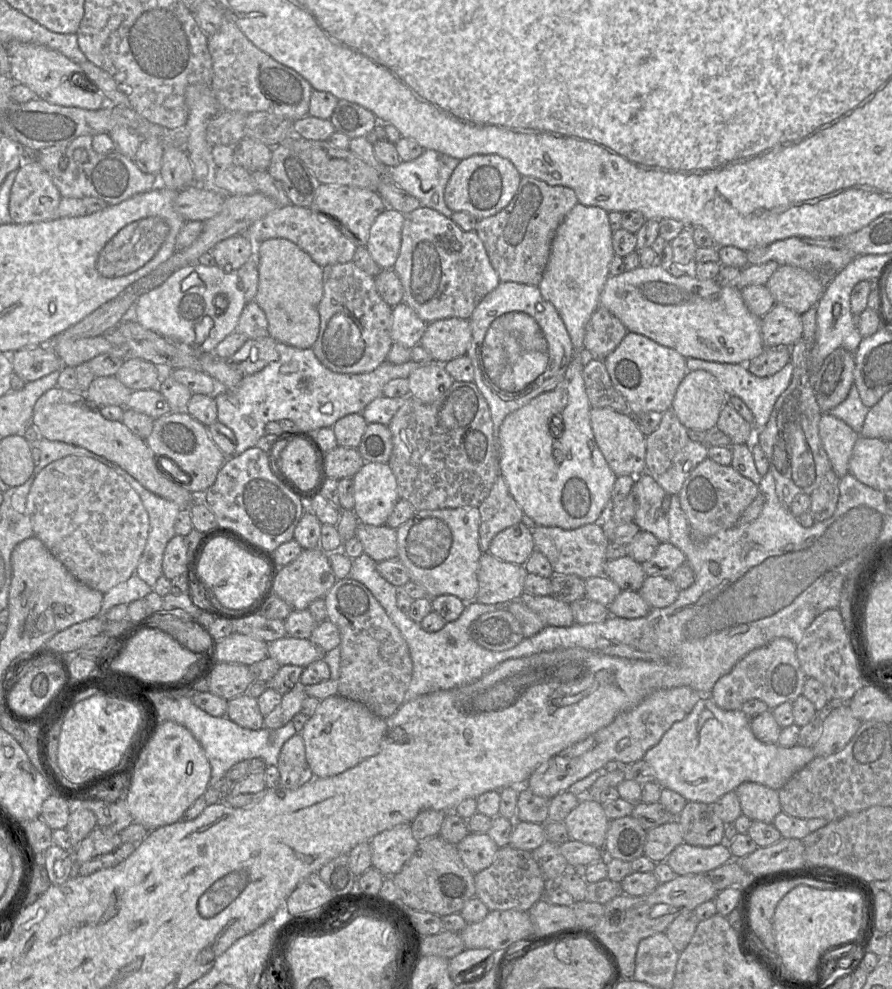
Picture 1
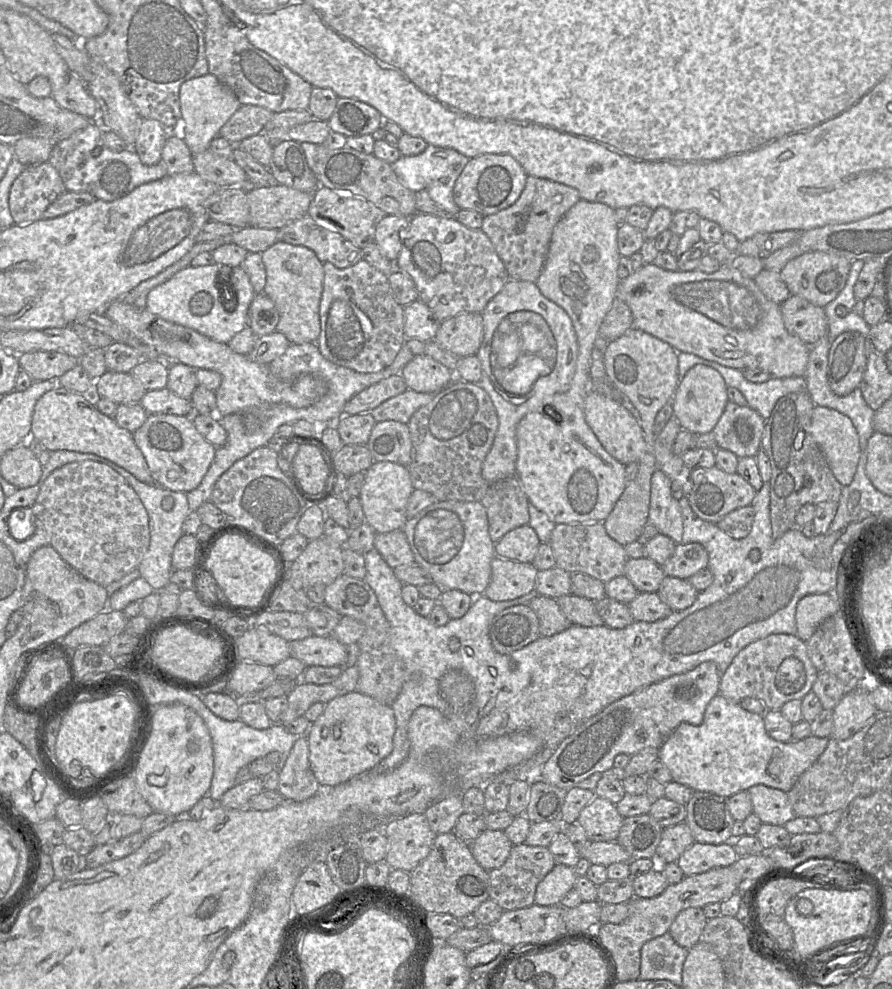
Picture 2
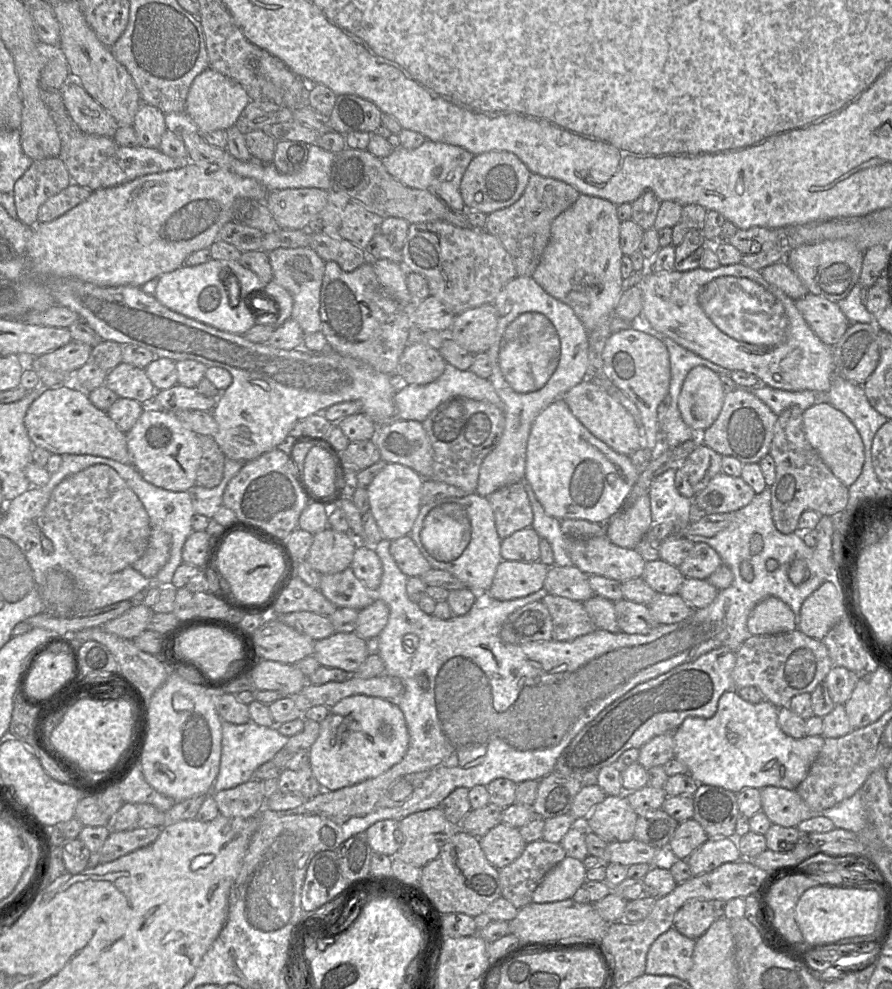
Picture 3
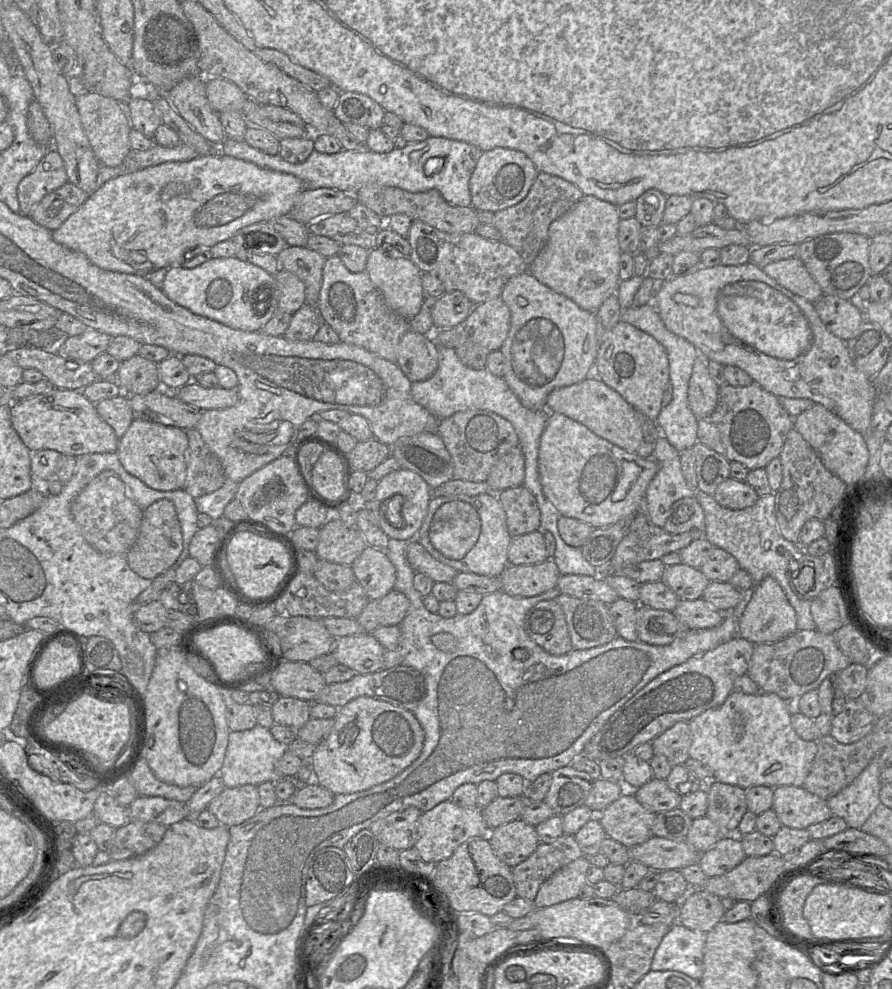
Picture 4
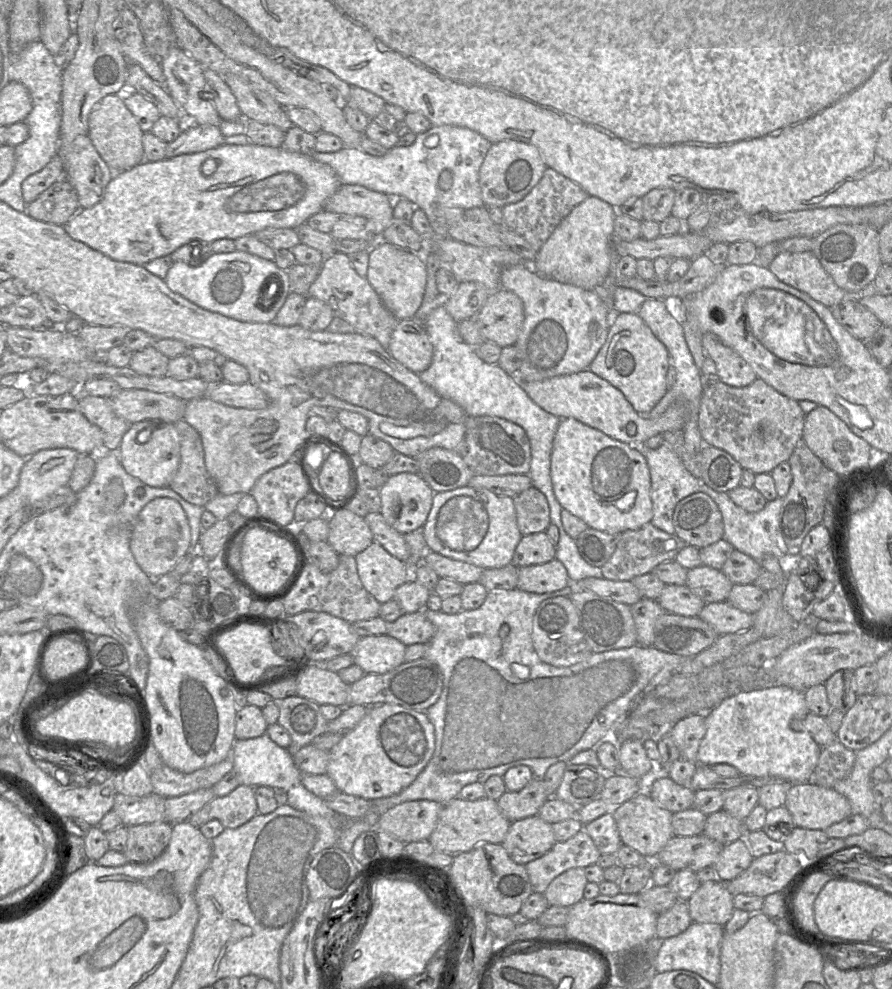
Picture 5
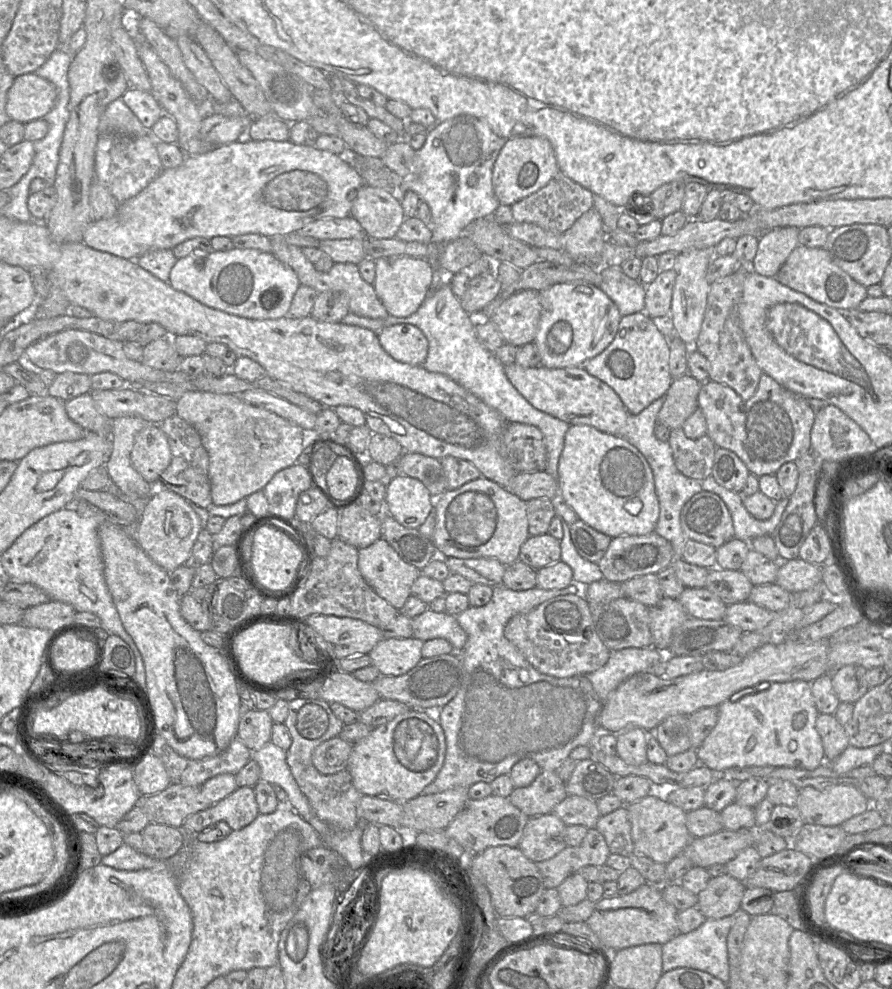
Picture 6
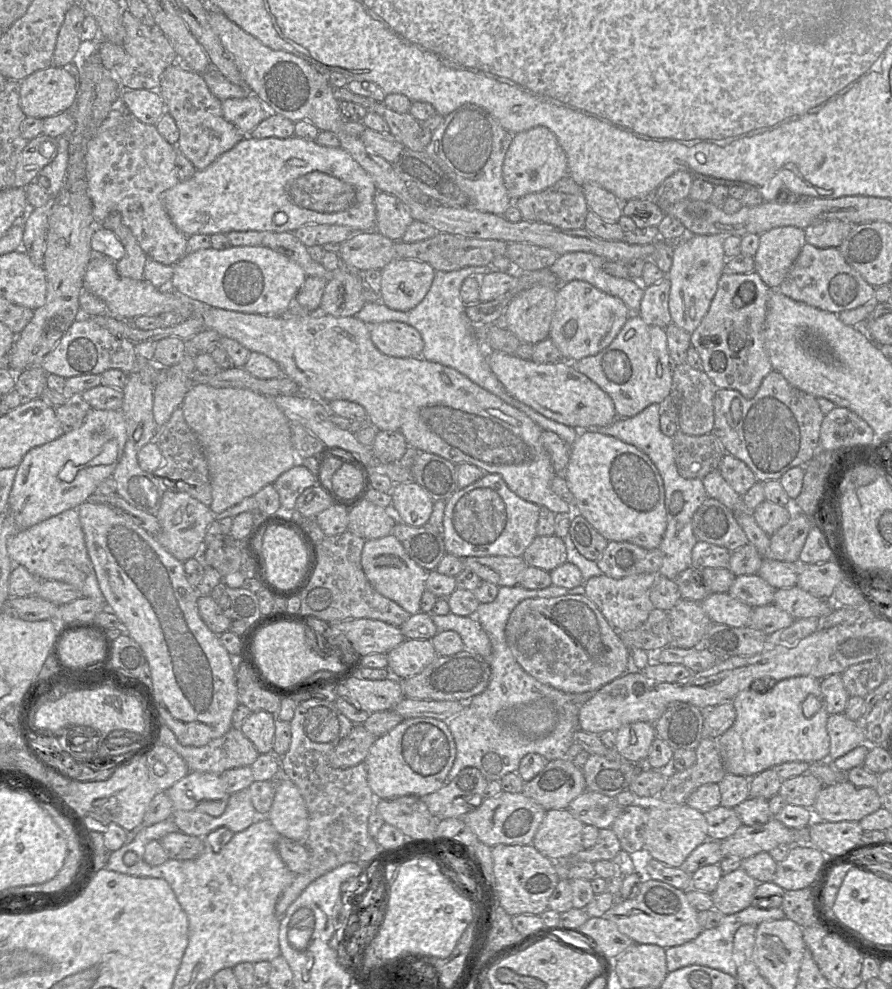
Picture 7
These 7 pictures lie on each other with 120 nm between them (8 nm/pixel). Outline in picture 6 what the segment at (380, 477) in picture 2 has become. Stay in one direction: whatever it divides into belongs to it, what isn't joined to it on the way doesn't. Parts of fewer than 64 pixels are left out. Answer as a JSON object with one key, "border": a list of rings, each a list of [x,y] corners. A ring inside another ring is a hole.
{"border":[[[399,475],[387,483],[385,502],[387,513],[401,525],[415,529],[434,508],[435,498],[420,480]]]}

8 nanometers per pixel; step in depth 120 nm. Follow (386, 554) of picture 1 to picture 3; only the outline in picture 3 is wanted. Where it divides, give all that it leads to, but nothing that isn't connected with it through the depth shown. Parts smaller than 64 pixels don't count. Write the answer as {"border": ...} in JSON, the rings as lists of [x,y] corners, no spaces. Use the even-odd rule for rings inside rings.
{"border":[[[410,535],[391,541],[390,553],[398,568],[408,577],[417,577],[431,569]]]}

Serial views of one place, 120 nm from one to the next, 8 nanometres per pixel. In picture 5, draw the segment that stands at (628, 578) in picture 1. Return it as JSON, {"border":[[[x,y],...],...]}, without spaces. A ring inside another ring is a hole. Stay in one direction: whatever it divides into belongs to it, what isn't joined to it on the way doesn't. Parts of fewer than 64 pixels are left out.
{"border":[[[700,565],[687,571],[685,584],[703,602],[725,602],[733,583],[721,571]]]}

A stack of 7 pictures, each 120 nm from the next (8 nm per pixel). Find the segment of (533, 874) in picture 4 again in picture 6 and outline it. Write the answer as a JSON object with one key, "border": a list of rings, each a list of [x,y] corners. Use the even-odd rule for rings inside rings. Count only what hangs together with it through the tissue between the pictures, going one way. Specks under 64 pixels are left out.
{"border":[[[595,828],[588,829],[578,846],[566,846],[550,859],[537,862],[546,889],[556,888],[569,875],[584,866],[605,865],[610,851],[602,834]]]}

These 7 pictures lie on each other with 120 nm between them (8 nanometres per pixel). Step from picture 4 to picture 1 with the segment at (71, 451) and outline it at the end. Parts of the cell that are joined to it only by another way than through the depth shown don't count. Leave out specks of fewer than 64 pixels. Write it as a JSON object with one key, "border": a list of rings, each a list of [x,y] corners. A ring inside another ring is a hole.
{"border":[[[58,386],[51,388],[35,403],[31,423],[47,440],[83,447],[117,463],[147,490],[174,502],[181,508],[190,508],[196,500],[196,495],[182,488],[185,484],[183,480],[178,486],[160,473],[159,467],[162,470],[163,468],[159,461],[163,465],[168,465],[167,461],[159,458],[157,463],[157,456],[145,440],[134,435],[121,421],[104,418],[100,413],[100,407],[87,400],[84,392],[68,391]]]}

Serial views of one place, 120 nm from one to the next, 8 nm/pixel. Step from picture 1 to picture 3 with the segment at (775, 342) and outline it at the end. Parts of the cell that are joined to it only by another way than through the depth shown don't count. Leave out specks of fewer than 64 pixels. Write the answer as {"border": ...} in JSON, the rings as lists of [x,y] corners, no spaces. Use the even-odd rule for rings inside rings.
{"border":[[[808,293],[795,300],[795,306],[814,334],[826,345],[834,346],[850,323],[835,302]]]}

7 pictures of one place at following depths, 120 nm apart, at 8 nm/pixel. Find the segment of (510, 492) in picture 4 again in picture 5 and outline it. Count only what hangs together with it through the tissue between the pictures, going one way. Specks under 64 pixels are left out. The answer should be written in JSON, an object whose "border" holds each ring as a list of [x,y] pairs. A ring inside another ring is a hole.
{"border":[[[532,486],[515,496],[513,502],[522,535],[546,531],[551,524],[550,507],[540,490]]]}

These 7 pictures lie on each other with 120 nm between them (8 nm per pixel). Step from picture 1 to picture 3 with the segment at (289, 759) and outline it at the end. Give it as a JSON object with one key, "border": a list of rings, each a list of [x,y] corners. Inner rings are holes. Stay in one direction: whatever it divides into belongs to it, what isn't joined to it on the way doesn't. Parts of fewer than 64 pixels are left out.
{"border":[[[309,761],[307,765],[296,771],[283,768],[278,776],[278,791],[283,793],[301,793],[307,800],[315,797],[322,790],[313,775]]]}

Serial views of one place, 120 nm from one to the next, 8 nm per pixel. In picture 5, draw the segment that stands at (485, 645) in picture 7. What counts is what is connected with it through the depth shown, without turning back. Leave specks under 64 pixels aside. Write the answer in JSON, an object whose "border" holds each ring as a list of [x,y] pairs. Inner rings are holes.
{"border":[[[423,611],[404,614],[388,623],[387,635],[396,638],[406,646],[427,643],[435,634],[434,625],[426,618]]]}

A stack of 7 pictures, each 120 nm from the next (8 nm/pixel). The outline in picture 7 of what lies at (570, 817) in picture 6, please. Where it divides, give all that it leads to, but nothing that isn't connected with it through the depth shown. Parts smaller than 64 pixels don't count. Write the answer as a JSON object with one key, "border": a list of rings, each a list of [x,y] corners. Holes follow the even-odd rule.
{"border":[[[584,791],[573,799],[567,809],[585,825],[610,828],[622,808],[614,797]]]}

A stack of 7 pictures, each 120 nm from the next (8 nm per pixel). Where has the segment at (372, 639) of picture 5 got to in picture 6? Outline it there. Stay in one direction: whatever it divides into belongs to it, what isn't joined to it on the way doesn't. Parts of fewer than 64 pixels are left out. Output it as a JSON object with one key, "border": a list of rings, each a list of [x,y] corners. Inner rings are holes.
{"border":[[[383,638],[368,653],[372,665],[383,676],[407,673],[422,659],[423,643],[416,638]]]}

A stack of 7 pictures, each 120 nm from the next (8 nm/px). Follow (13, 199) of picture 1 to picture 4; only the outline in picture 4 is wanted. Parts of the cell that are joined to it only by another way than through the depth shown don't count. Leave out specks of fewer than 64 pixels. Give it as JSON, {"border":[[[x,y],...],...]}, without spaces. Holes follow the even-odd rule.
{"border":[[[50,148],[32,173],[25,176],[17,188],[20,213],[30,216],[41,199],[68,182],[64,161]]]}

